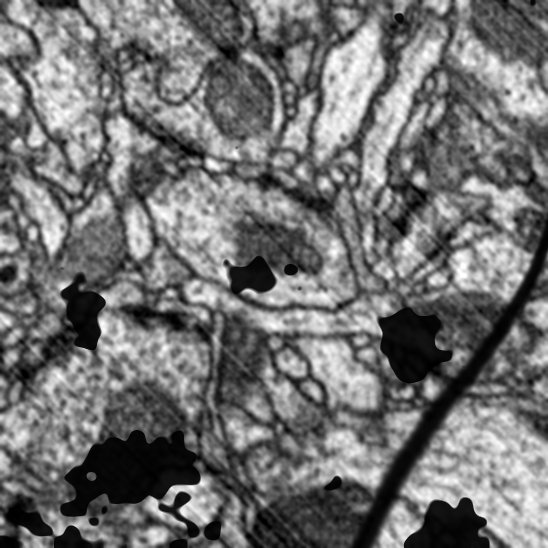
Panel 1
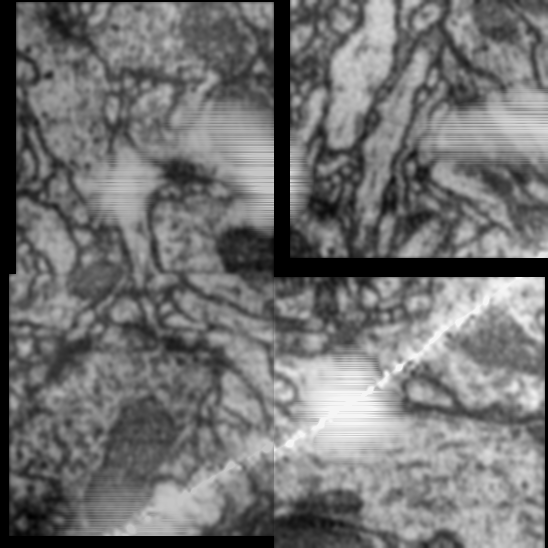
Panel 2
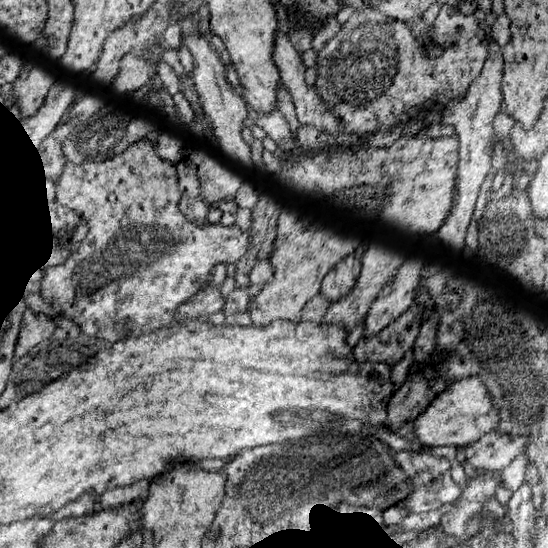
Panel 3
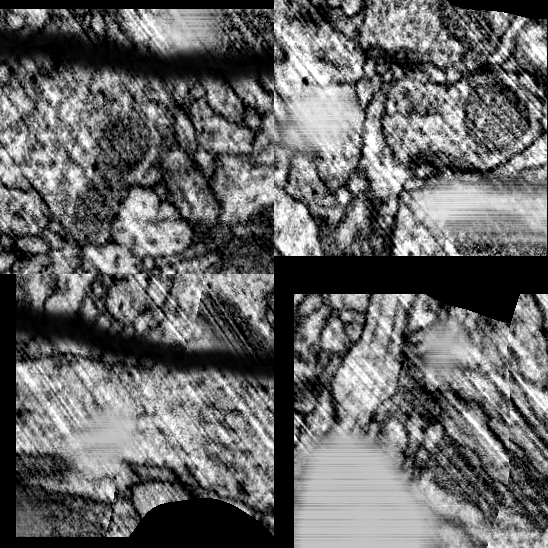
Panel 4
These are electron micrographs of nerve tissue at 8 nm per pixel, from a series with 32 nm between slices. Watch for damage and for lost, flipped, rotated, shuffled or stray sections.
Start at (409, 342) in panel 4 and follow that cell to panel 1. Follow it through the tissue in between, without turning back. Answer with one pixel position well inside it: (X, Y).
(441, 5)

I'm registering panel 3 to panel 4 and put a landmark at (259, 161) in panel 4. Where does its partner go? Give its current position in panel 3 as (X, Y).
(348, 368)

